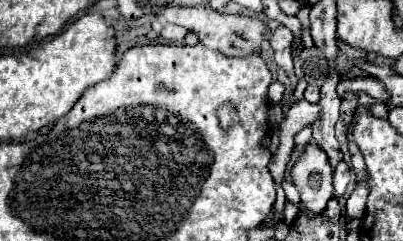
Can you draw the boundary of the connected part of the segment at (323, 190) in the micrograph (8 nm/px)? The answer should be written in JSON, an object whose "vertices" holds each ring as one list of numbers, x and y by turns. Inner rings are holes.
{"vertices":[[316,143,306,147,306,153,298,159,298,165,292,167,292,183,300,191,302,207,314,215,320,215,326,209,326,203,334,197,332,187,332,167,328,157]]}

